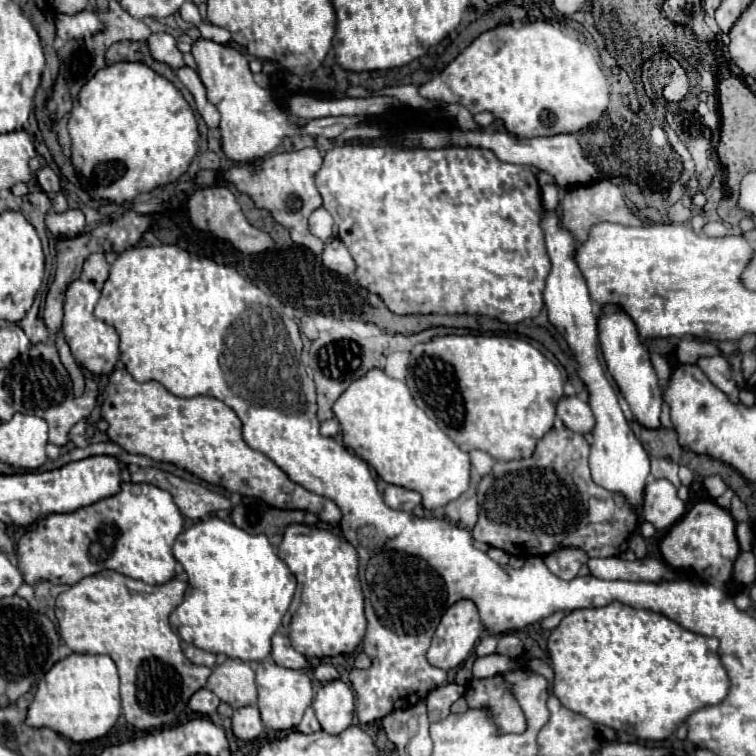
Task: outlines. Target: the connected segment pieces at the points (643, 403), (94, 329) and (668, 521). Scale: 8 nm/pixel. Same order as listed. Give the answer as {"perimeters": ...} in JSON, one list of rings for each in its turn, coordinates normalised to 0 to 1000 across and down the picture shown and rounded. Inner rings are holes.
{"perimeters":[[[[799,405],[796,418],[791,423],[791,444],[794,444],[794,460],[804,484],[804,492],[815,503],[823,524],[828,526],[839,553],[852,566],[873,566],[873,548],[876,548],[876,516],[870,511],[868,492],[860,481],[857,460],[849,455],[839,426],[831,415],[825,415],[815,405]]],[[[98,370],[93,381],[87,381],[87,402],[85,402],[85,418],[82,418],[82,439],[93,458],[95,471],[103,476],[103,481],[122,495],[146,495],[151,489],[151,481],[156,479],[156,442],[148,431],[130,423],[122,413],[132,394],[132,386],[119,370]]],[[[860,635],[852,646],[847,683],[870,701],[886,701],[907,680],[907,667],[897,659],[894,646],[884,635]]]]}

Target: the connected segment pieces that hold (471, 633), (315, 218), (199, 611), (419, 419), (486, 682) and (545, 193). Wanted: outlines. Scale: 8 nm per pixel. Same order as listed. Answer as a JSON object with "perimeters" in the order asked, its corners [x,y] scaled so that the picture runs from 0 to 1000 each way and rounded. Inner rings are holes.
{"perimeters":[[[[606,794],[606,799],[598,799],[587,810],[574,836],[571,854],[566,860],[566,876],[585,886],[603,884],[622,868],[635,839],[638,825],[627,796]]],[[[418,275],[410,288],[407,288],[407,296],[410,296],[410,307],[415,312],[421,312],[423,317],[434,317],[439,312],[439,286],[429,278],[429,275]]],[[[272,685],[241,704],[228,722],[228,730],[249,759],[243,796],[225,812],[228,833],[238,839],[243,849],[254,849],[272,862],[299,865],[302,870],[315,870],[320,876],[349,873],[357,865],[357,847],[365,839],[392,780],[389,759],[362,733],[354,712],[349,706],[328,706],[291,685]]],[[[495,487],[452,519],[442,532],[439,545],[450,558],[452,585],[468,595],[474,606],[487,611],[508,638],[556,651],[563,675],[585,672],[619,648],[619,601],[548,534],[548,526],[532,503],[521,503],[503,487]]],[[[664,892],[624,897],[616,907],[614,923],[619,937],[643,937],[659,966],[669,966],[669,971],[690,971],[696,966],[693,942],[685,934],[675,902],[669,902]]],[[[720,246],[717,249],[717,270],[722,278],[735,278],[735,272],[738,272],[735,246]]]]}

